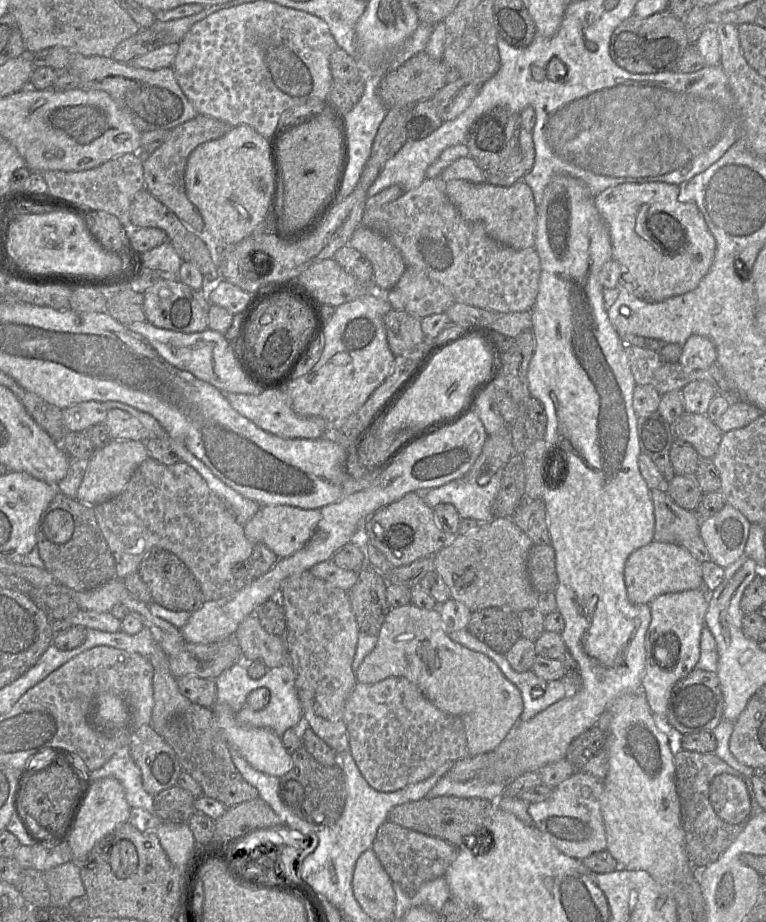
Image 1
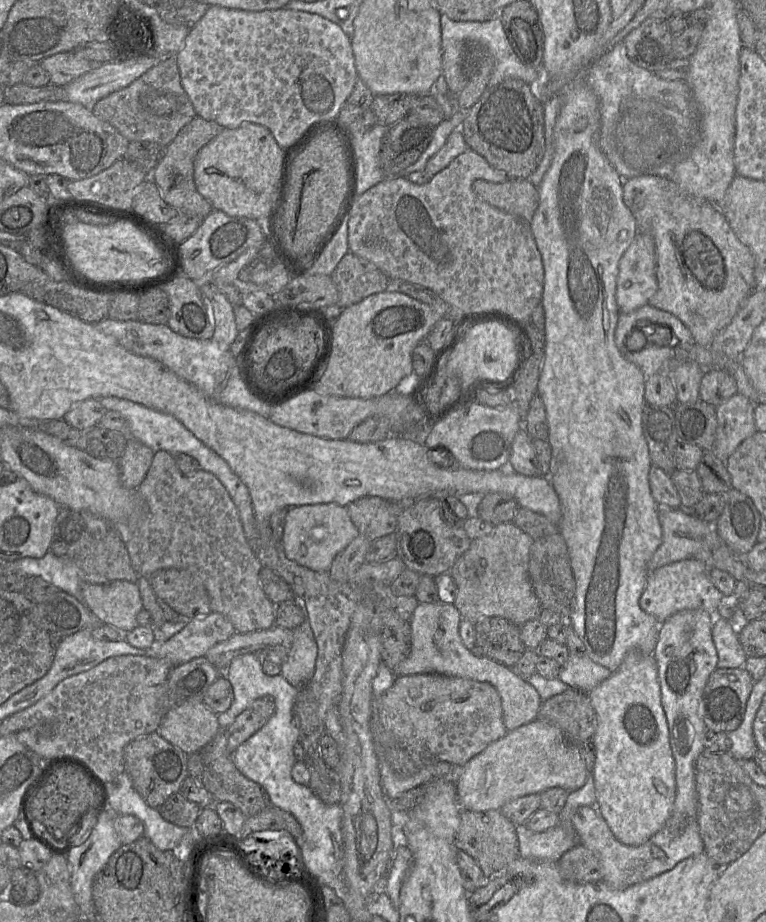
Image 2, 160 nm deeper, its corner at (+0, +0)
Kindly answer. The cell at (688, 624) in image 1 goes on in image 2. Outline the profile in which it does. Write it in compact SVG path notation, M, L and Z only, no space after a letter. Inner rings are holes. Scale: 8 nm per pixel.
M682 610L659 625L659 637L653 657L658 667L661 703L676 765L676 797L665 825L644 844L626 846L614 837L596 806L579 807L570 818L579 843L599 859L602 881L613 889L623 890L647 881L673 869L681 861L704 852L698 825L695 763L705 751L704 741L708 733L700 716L700 703L709 676L717 669L718 663L712 638L714 618L705 610Z

